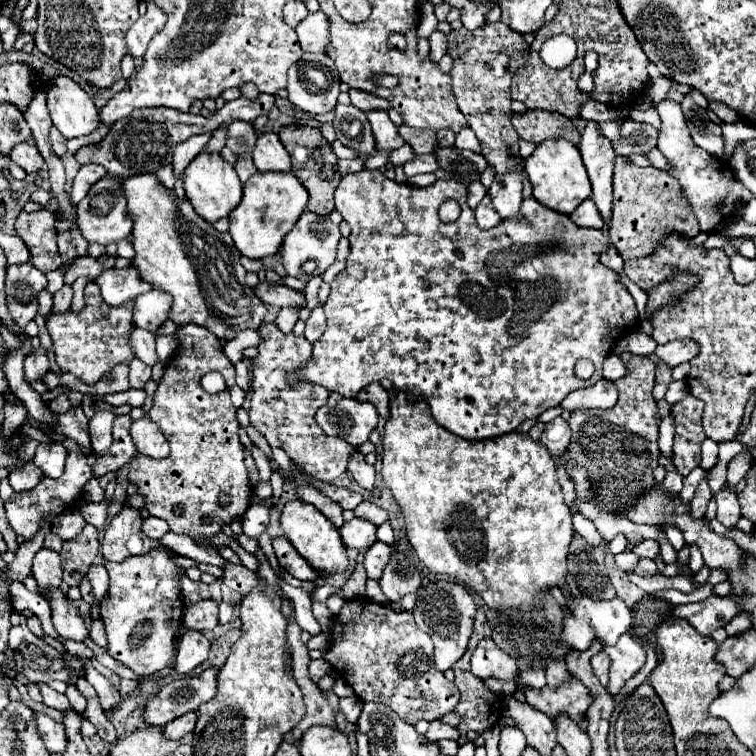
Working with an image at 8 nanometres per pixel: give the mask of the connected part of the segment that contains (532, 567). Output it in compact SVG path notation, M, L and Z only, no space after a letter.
M393 393L391 399L391 417L385 423L385 435L383 435L383 467L381 467L381 475L383 481L387 483L387 487L391 489L395 501L399 503L403 517L405 517L405 529L407 529L407 539L413 545L417 557L425 563L425 567L439 575L449 575L455 577L457 581L461 581L463 585L467 585L471 591L475 591L489 609L497 611L497 613L507 613L509 609L517 609L517 611L543 611L545 605L545 593L551 587L565 587L565 577L567 577L567 549L569 543L575 535L573 531L573 523L571 523L571 513L569 507L563 501L563 491L561 485L557 481L555 475L555 461L549 453L549 449L537 441L533 441L529 435L521 435L521 433L509 433L509 435L501 435L497 439L485 439L485 441L465 441L449 431L445 431L441 425L435 423L431 409L425 401L415 401L409 403L405 393Z

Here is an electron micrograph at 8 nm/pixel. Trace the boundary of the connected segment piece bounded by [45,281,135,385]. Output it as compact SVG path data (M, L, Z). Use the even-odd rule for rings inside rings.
M91 281L85 287L85 307L83 311L51 311L45 317L45 327L53 339L55 361L61 371L73 373L87 385L95 385L103 377L107 377L115 365L129 363L135 355L127 343L129 327L133 327L133 303L125 303L125 307L109 307L101 303L101 293L97 285Z

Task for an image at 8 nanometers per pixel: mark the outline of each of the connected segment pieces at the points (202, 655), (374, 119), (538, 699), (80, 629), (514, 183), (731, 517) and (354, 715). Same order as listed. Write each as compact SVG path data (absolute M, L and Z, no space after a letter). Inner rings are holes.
M185 628L178 647L175 671L181 675L191 673L197 665L201 665L207 659L209 645L209 639L201 632Z
M371 111L367 113L367 119L373 129L377 151L393 151L405 143L403 137L397 133L397 127L387 117L387 111Z
M577 679L561 685L559 689L543 687L539 691L533 687L525 687L523 691L525 691L527 703L531 703L533 707L539 707L549 717L555 717L557 713L567 711L569 717L579 723L579 719L585 715L585 711L589 707L589 691Z
M53 589L51 597L51 617L53 617L53 627L63 639L71 641L85 641L89 637L89 629L79 615L79 611L69 605L67 597L61 593L61 589Z
M513 171L509 175L495 175L493 185L489 189L489 195L493 199L495 211L501 215L501 219L517 219L521 211L521 191L523 191L523 171Z
M721 489L717 495L717 521L721 521L725 527L735 527L737 521L743 517L741 515L741 507L739 507L739 501L737 501L737 495L729 489Z
M357 697L341 699L341 713L345 715L347 721L357 723L357 719L359 719L359 715L361 715L361 709L363 709L363 703L361 703Z

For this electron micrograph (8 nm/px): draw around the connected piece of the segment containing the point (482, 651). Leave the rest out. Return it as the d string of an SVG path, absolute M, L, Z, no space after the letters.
M483 639L479 641L470 661L471 671L473 675L477 675L479 679L503 679L503 681L511 681L517 683L517 667L515 667L515 659L509 657L507 653L503 653L493 639Z

